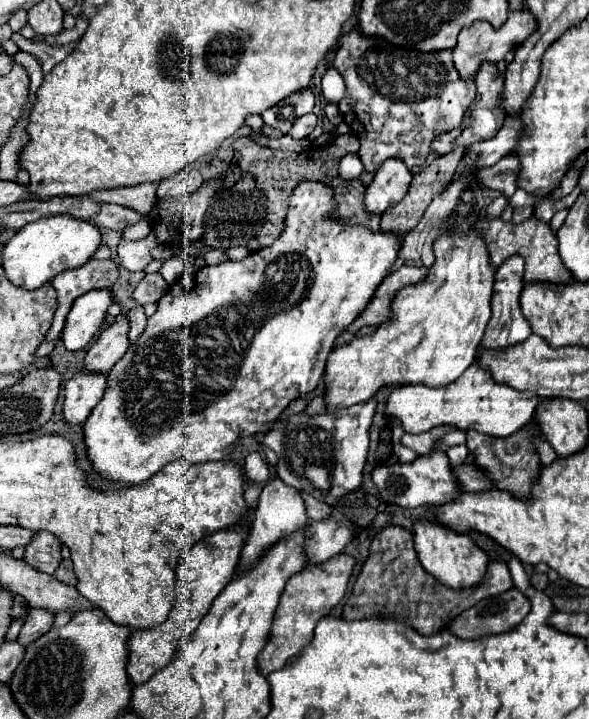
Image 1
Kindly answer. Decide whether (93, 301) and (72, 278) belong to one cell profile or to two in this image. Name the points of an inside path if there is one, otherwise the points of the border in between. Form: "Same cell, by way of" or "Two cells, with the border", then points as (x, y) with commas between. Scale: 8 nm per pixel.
Two cells, with the border (61, 338), (67, 315), (73, 303), (81, 295), (95, 289), (112, 290)

